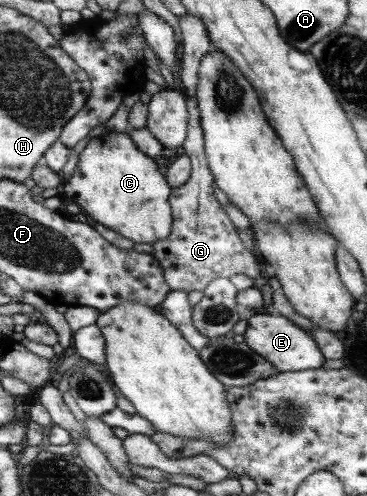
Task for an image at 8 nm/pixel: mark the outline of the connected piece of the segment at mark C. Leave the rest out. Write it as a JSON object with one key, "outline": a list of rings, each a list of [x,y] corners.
{"outline":[[[116,130],[108,131],[106,134],[97,136],[96,138],[90,140],[90,143],[80,154],[80,162],[76,171],[73,176],[63,184],[62,191],[64,192],[66,201],[78,204],[84,213],[87,211],[87,213],[89,213],[91,217],[95,217],[99,223],[113,229],[114,231],[117,231],[118,233],[121,233],[122,235],[125,235],[125,237],[129,239],[133,239],[135,244],[145,243],[153,245],[157,241],[164,241],[165,239],[168,239],[168,236],[172,234],[172,207],[169,207],[169,193],[172,193],[171,184],[167,185],[165,177],[159,173],[159,167],[157,167],[157,163],[153,161],[153,158],[145,155],[145,152],[142,152],[140,148],[137,147],[137,144],[133,142],[133,136],[129,134],[129,130],[125,133],[121,133]]]}

